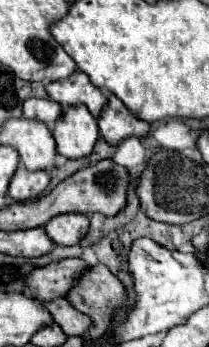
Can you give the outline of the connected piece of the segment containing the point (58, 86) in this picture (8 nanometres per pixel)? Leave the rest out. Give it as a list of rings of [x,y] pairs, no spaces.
[[[74,70],[64,80],[46,84],[46,92],[52,100],[56,100],[62,106],[76,106],[76,104],[88,106],[88,110],[94,116],[98,116],[106,104],[106,96],[96,86],[92,86],[88,76],[80,70]]]

